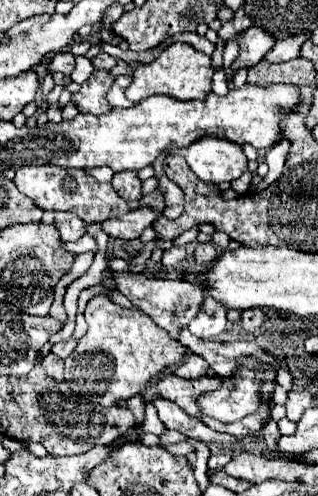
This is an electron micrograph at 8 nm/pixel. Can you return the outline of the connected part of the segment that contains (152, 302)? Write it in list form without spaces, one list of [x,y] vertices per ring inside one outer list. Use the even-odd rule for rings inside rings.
[[[113,272],[117,288],[123,296],[127,296],[133,306],[137,306],[141,312],[151,316],[157,326],[167,330],[173,338],[177,338],[179,330],[189,324],[191,318],[201,310],[203,304],[203,288],[197,282],[187,280],[163,280],[163,278],[151,278],[145,274],[133,274],[133,272]]]

